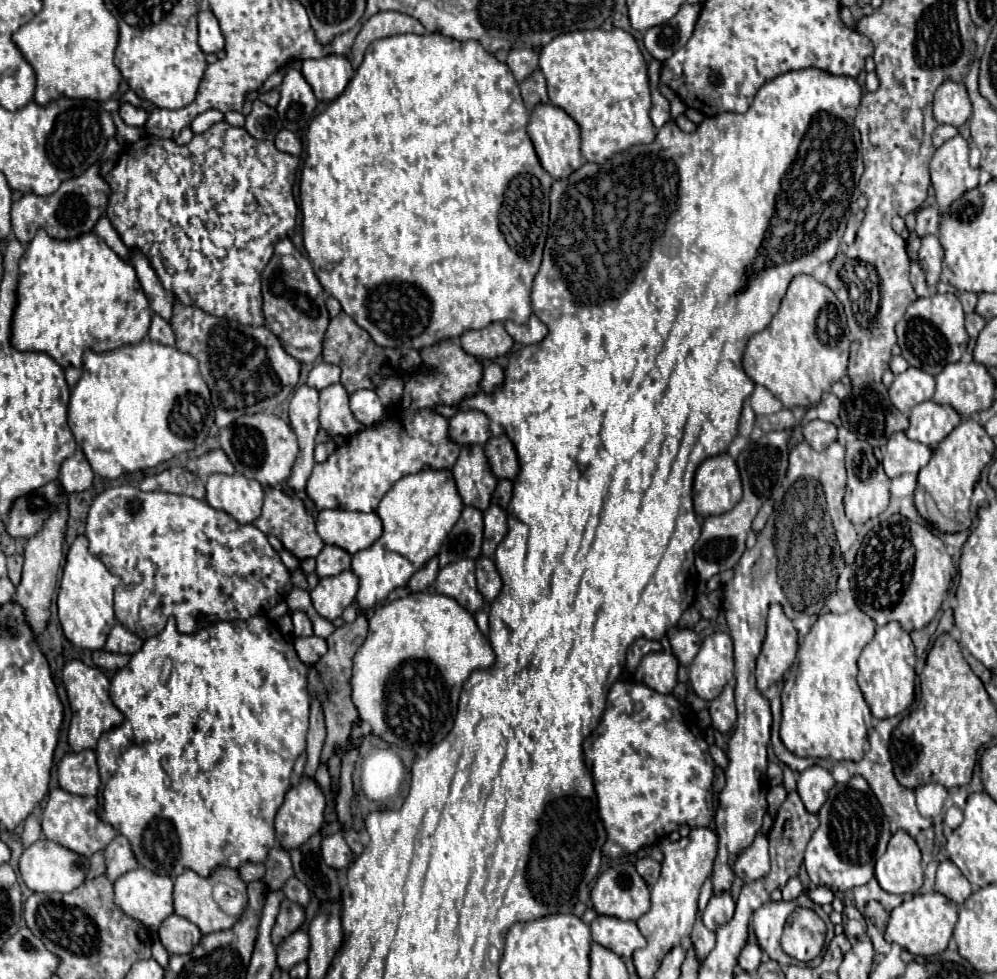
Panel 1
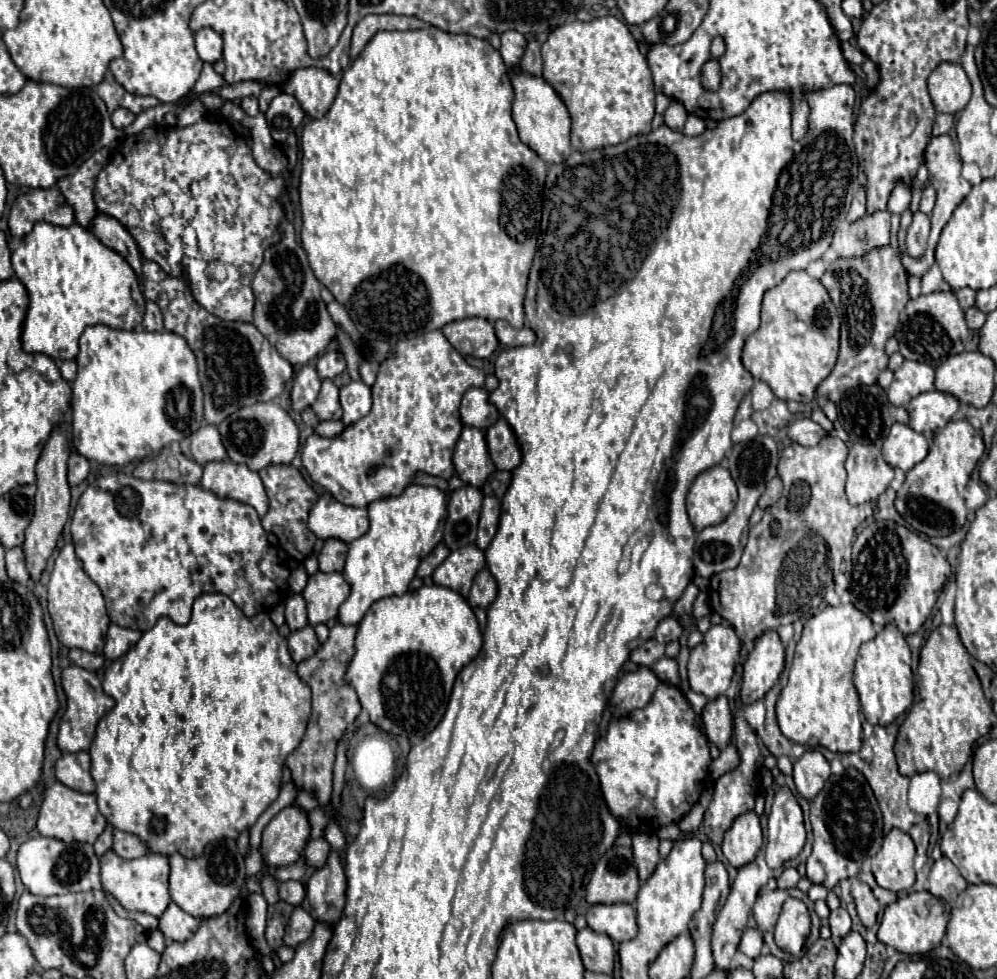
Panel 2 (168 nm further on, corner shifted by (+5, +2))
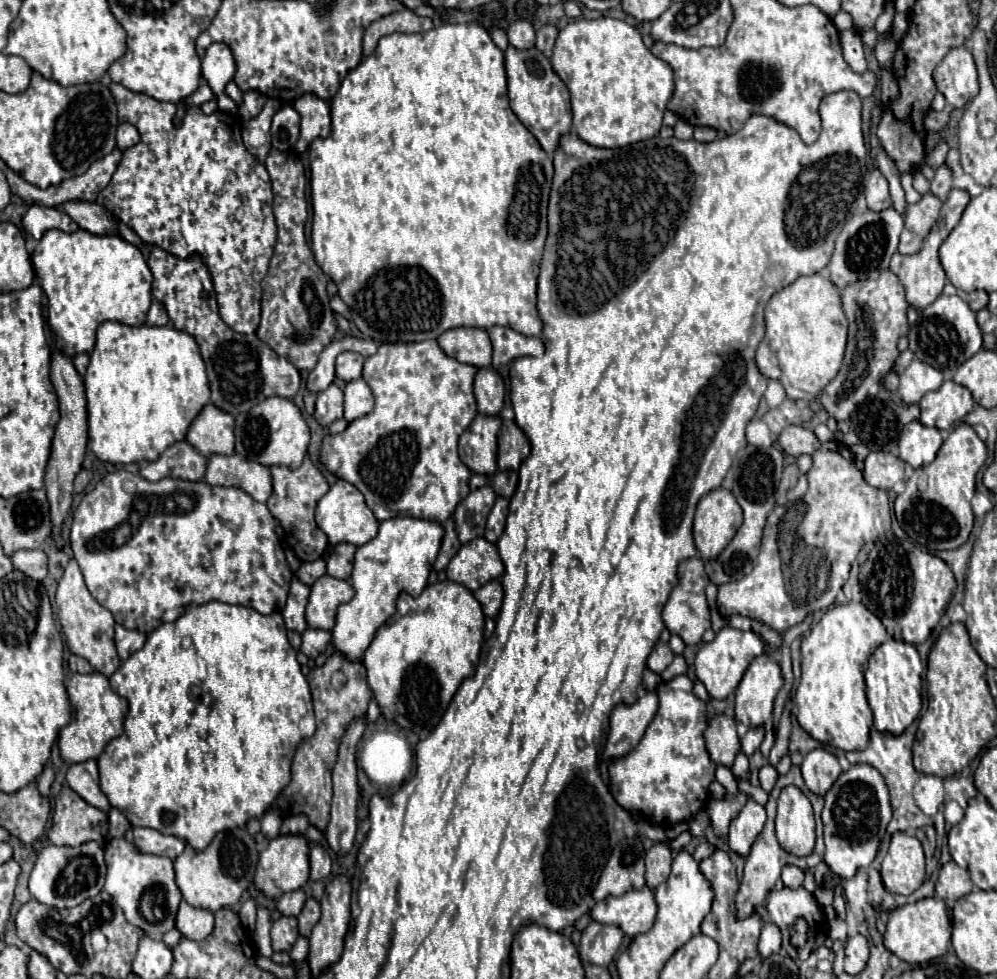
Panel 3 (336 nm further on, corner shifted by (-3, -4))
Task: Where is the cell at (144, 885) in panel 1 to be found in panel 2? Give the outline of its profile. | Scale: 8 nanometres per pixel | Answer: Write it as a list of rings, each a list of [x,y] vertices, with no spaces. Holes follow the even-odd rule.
[[[109,849],[101,857],[101,885],[127,911],[139,911],[139,913],[147,913],[153,917],[161,917],[161,913],[167,909],[171,901],[167,879],[169,879],[169,861],[165,855],[147,853],[141,859],[127,861],[115,855],[113,849]]]

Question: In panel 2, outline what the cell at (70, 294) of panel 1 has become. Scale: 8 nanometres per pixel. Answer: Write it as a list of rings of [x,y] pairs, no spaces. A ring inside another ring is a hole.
[[[39,221],[13,251],[11,263],[17,279],[29,291],[29,309],[23,325],[23,349],[29,353],[43,353],[51,359],[67,361],[77,357],[79,337],[89,325],[103,323],[111,329],[135,329],[141,325],[145,313],[145,297],[139,285],[139,277],[121,253],[105,247],[89,229],[81,227],[79,223],[73,223],[69,227],[57,227]]]

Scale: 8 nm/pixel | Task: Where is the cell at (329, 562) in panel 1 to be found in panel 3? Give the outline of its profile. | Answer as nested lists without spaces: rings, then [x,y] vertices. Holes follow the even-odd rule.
[[[339,543],[331,557],[327,559],[327,573],[337,579],[349,579],[353,571],[353,557],[355,557],[355,545],[351,543]]]

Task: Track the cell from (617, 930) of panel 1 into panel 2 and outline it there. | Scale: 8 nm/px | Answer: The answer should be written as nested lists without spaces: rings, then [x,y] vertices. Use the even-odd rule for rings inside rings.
[[[629,903],[591,905],[585,917],[587,917],[587,925],[593,931],[605,933],[617,943],[629,941],[637,935],[637,915],[633,905]]]

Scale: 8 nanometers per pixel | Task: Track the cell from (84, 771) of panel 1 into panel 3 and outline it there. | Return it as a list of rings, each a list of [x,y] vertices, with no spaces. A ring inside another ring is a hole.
[[[87,761],[87,763],[75,763],[69,767],[67,771],[67,783],[69,787],[83,797],[89,805],[101,809],[101,811],[109,811],[111,805],[107,801],[107,797],[103,795],[103,791],[99,789],[99,779],[97,779],[97,769],[95,769],[95,761]]]

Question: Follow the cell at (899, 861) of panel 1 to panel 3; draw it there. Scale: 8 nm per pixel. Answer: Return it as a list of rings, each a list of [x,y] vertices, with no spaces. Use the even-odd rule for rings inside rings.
[[[895,833],[889,853],[883,859],[881,879],[889,893],[911,895],[925,879],[925,855],[917,837]]]

